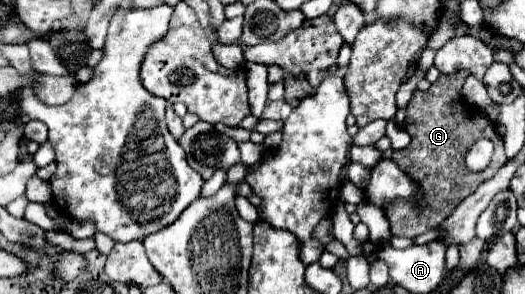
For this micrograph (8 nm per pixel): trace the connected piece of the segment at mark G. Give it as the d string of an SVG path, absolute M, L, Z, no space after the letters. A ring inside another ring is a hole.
M456 71L452 75L440 75L438 81L432 83L426 93L416 91L406 109L408 111L406 131L410 133L412 141L406 149L394 151L392 161L410 179L414 179L418 183L420 193L416 195L416 199L394 199L392 203L386 203L384 213L390 221L392 235L396 235L396 237L414 239L416 235L438 227L456 209L456 205L462 199L472 195L480 183L492 179L494 173L506 163L504 145L496 133L494 123L490 119L484 119L484 113L478 107L462 103L462 85L468 75L470 75L470 71ZM486 135L492 135L492 141L496 143L494 159L488 169L484 169L480 173L472 173L464 165L464 155L476 139L486 137Z

